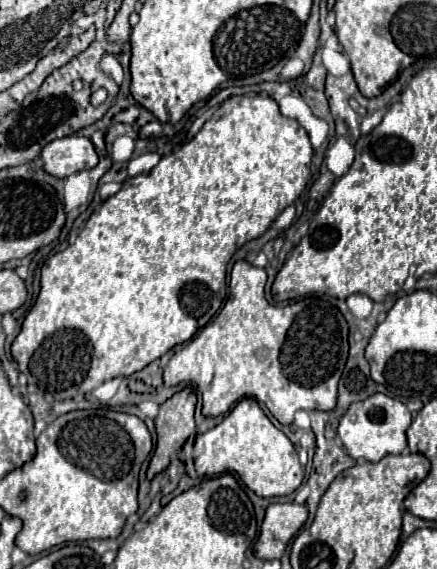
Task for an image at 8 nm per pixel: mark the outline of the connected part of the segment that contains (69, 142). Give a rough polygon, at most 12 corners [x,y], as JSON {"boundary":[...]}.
{"boundary":[[84,135],[54,139],[42,149],[44,171],[62,179],[98,163]]}

